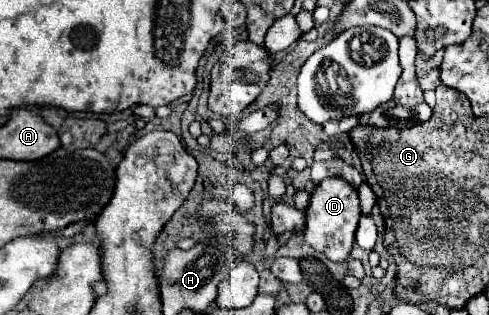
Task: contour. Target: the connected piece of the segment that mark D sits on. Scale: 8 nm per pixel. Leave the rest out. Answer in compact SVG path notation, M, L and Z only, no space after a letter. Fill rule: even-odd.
M326 178L320 182L314 192L310 206L306 210L306 228L304 240L318 252L326 254L334 262L342 262L354 244L354 232L360 220L360 200L358 192L342 178Z

